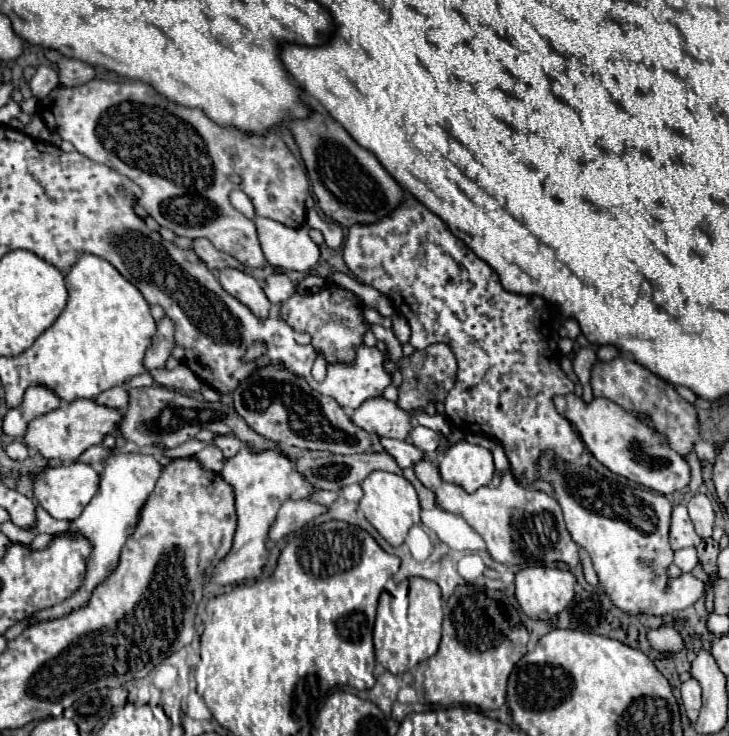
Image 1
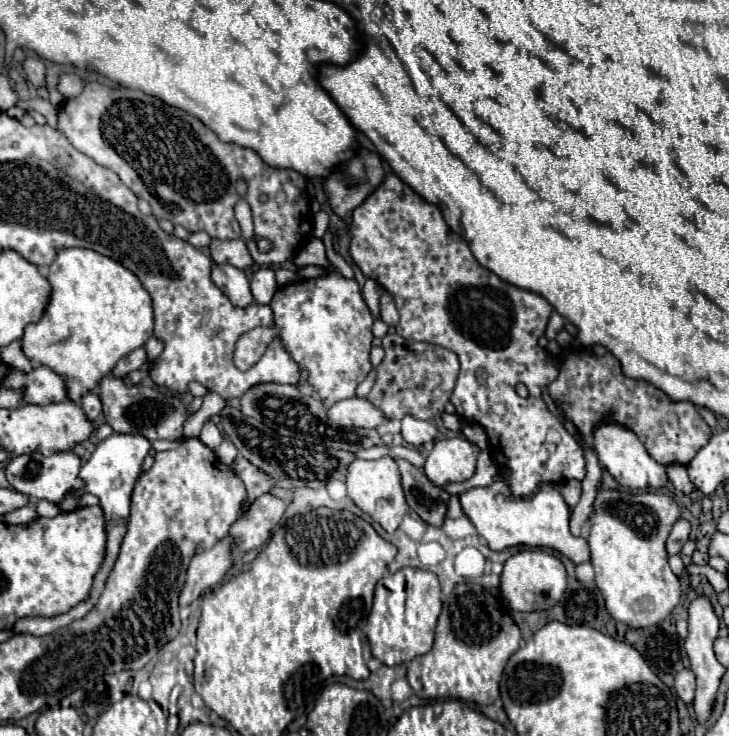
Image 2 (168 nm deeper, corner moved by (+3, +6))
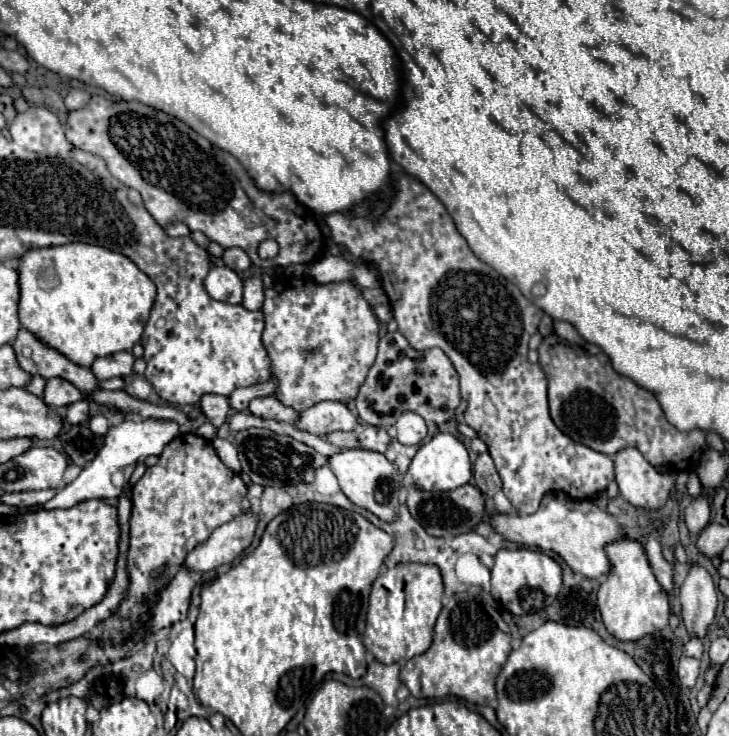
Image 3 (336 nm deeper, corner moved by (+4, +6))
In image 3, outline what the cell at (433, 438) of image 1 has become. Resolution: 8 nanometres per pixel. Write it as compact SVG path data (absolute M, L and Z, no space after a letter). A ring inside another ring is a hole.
M404 412L396 422L398 442L402 444L422 444L426 438L426 422L414 412Z

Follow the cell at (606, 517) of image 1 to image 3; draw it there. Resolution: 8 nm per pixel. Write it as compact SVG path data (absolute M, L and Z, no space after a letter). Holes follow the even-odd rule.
M622 538L618 542L608 544L606 554L612 562L612 570L604 578L598 590L598 608L606 630L616 640L624 640L624 642L634 642L652 632L664 630L668 626L668 616L670 616L668 594L654 578L642 542Z

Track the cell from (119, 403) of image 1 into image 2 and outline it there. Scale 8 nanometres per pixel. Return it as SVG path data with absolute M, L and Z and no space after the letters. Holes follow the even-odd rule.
M87 392L81 398L81 406L83 406L83 410L85 410L89 420L95 420L101 414L101 410L103 410L103 404L101 404L101 398L97 396L97 392Z

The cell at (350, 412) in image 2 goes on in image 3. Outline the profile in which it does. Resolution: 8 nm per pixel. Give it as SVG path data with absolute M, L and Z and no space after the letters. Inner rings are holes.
M320 402L300 412L294 426L302 432L324 438L336 430L354 430L360 420L340 402Z

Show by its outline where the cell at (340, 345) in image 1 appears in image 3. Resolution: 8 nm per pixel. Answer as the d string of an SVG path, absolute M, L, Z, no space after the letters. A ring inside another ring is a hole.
M286 278L280 280L280 286L272 286L264 294L262 314L266 326L262 332L262 344L272 362L270 380L276 382L272 396L298 412L314 406L320 400L334 400L342 404L354 400L376 358L378 346L378 318L362 294L346 282L316 284L312 278Z

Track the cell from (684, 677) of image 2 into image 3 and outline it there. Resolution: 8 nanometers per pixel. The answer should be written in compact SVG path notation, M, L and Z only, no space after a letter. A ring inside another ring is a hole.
M682 656L682 658L680 658L680 664L678 664L680 684L686 686L686 688L694 688L696 680L698 680L698 674L700 674L700 662L698 662L696 658Z

